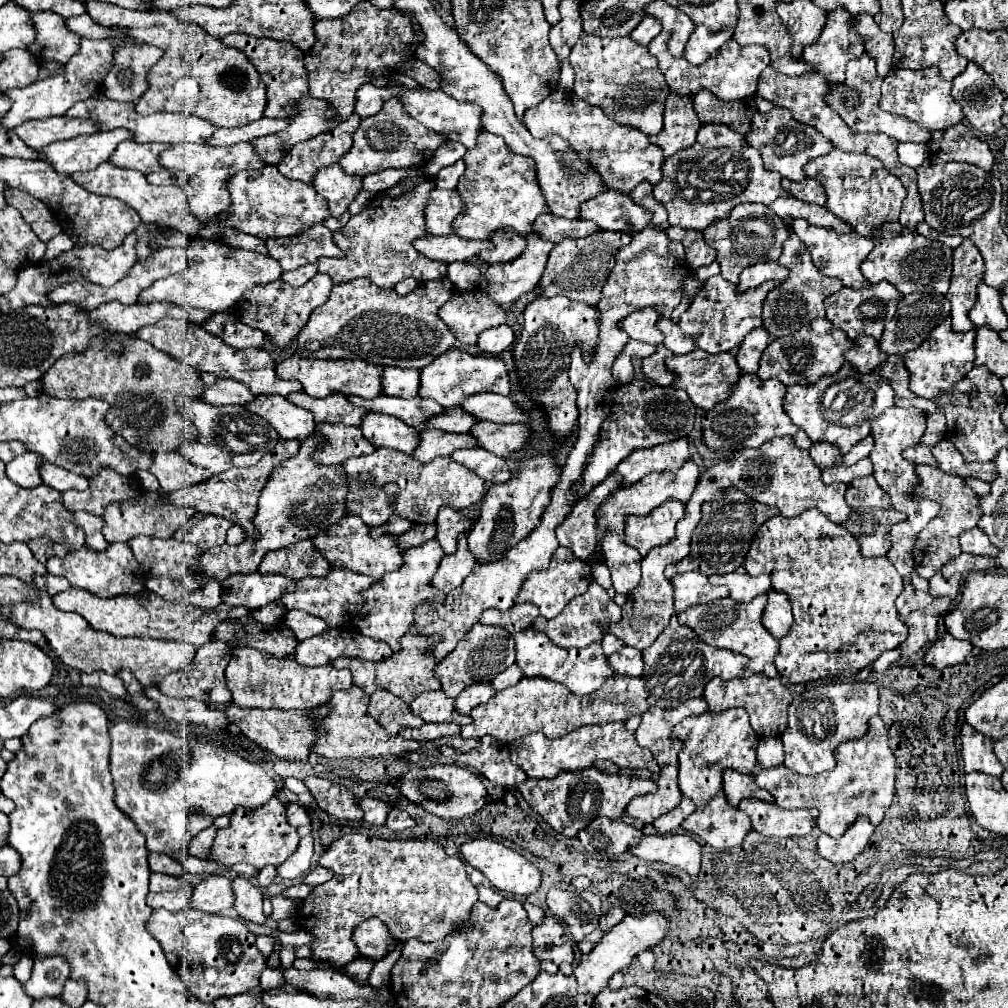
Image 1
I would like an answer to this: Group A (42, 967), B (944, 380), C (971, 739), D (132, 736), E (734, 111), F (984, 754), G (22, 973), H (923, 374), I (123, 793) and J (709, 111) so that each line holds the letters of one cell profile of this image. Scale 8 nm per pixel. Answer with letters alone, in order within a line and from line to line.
A
B H
C F
D I
E J
G

